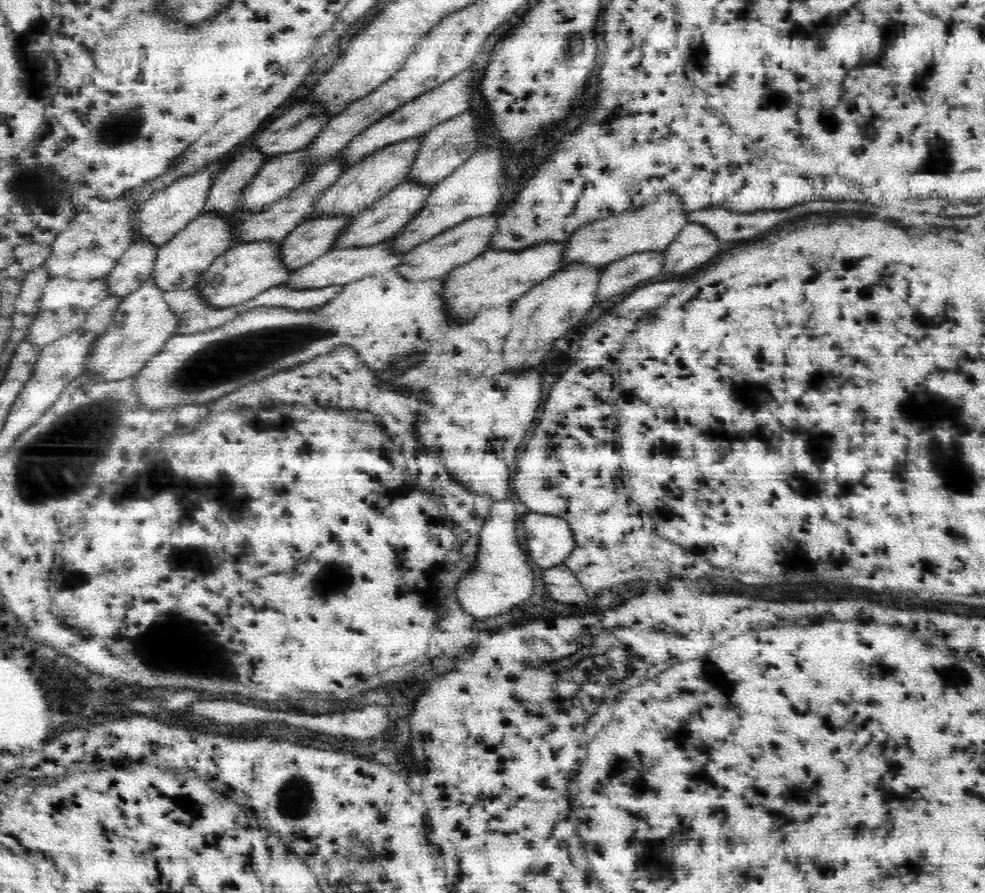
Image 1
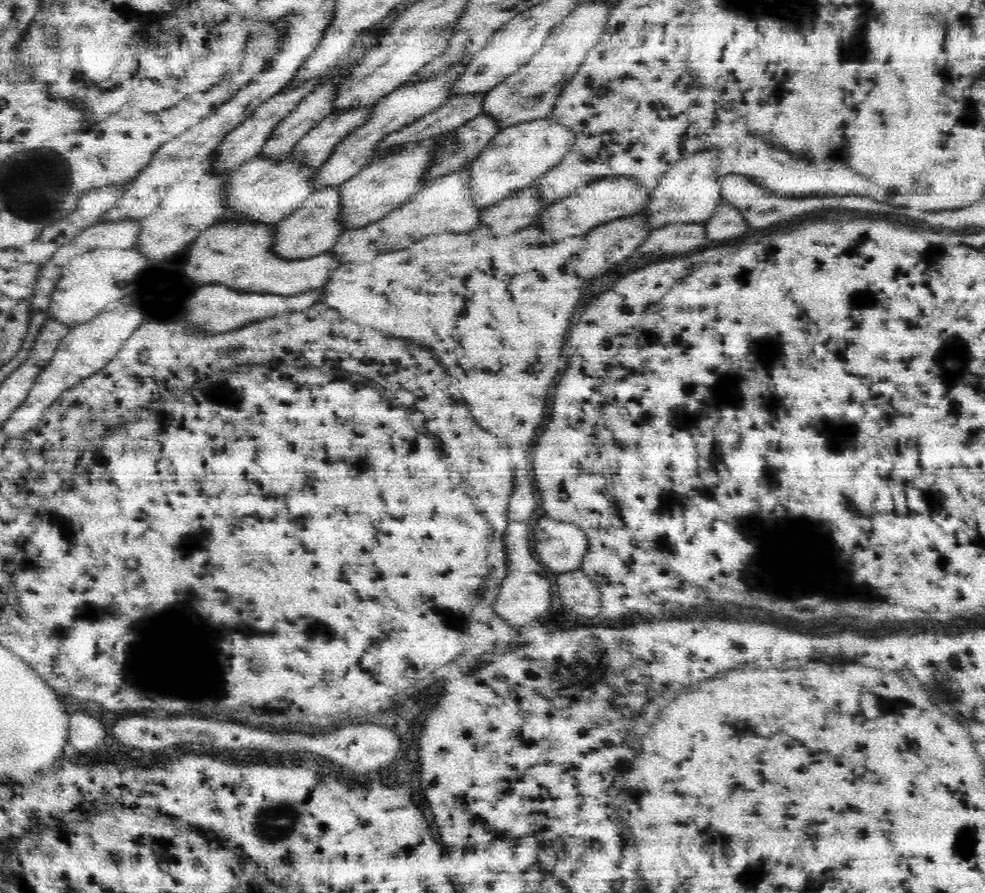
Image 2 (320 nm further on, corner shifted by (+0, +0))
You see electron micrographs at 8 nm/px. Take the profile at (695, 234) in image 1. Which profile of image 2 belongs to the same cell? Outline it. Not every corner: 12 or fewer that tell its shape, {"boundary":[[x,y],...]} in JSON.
{"boundary":[[722,200],[704,222],[706,240],[738,237],[748,228],[740,210]]}

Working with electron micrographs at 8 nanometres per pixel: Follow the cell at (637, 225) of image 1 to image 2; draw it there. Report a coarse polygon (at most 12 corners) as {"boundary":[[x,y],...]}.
{"boundary":[[716,150],[676,161],[644,213],[652,230],[721,203]]}

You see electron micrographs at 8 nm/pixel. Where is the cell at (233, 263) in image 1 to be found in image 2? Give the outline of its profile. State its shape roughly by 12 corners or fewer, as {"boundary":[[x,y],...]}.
{"boundary":[[320,187],[275,224],[285,260],[332,251],[343,231],[339,187]]}

